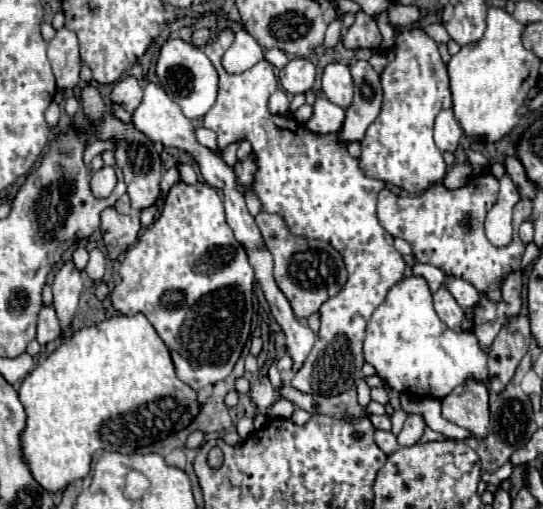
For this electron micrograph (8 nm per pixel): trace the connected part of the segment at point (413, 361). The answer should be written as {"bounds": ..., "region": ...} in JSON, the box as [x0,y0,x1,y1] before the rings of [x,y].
{"bounds":[363,276,489,400],"region":[[[421,276],[403,278],[387,292],[385,302],[367,324],[363,352],[385,384],[397,392],[427,394],[441,400],[469,378],[489,384],[487,354],[479,348],[479,340],[473,332],[453,332],[439,320],[431,290]]]}

